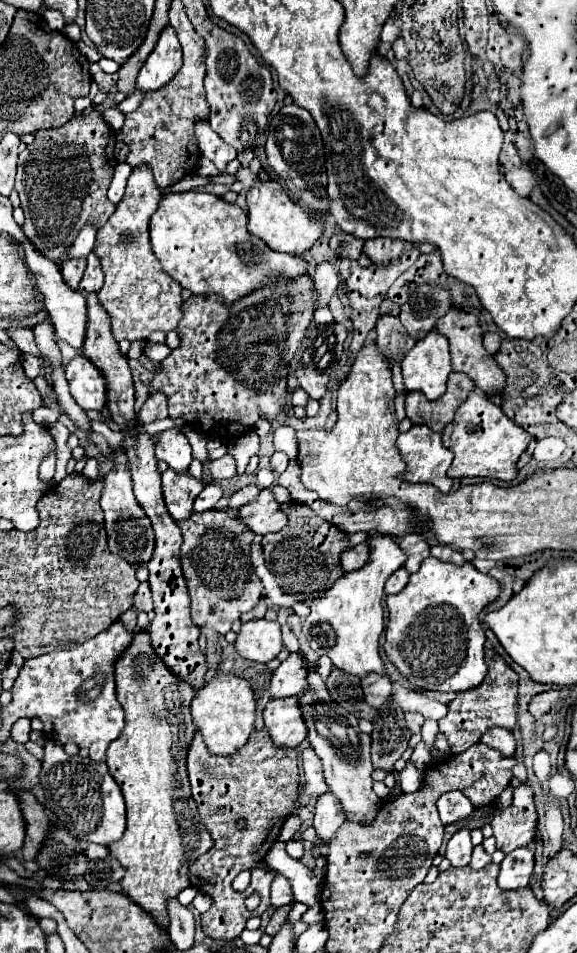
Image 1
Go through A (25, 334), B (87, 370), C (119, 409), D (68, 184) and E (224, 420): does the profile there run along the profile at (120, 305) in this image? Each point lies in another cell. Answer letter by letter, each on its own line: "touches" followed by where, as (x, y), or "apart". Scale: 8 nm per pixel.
A: apart
B: apart
C: touches (108, 316)
D: touches (108, 218)
E: touches (181, 315)

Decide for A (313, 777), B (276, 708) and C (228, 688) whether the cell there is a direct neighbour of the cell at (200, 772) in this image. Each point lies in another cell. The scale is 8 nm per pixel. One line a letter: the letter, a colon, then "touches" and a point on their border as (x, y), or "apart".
A: touches (300, 783)
B: touches (274, 743)
C: touches (217, 754)

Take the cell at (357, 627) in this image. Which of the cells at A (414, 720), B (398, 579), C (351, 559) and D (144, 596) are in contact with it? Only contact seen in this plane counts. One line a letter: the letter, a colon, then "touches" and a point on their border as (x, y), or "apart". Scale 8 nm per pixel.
A: apart
B: touches (388, 577)
C: touches (367, 560)
D: apart

